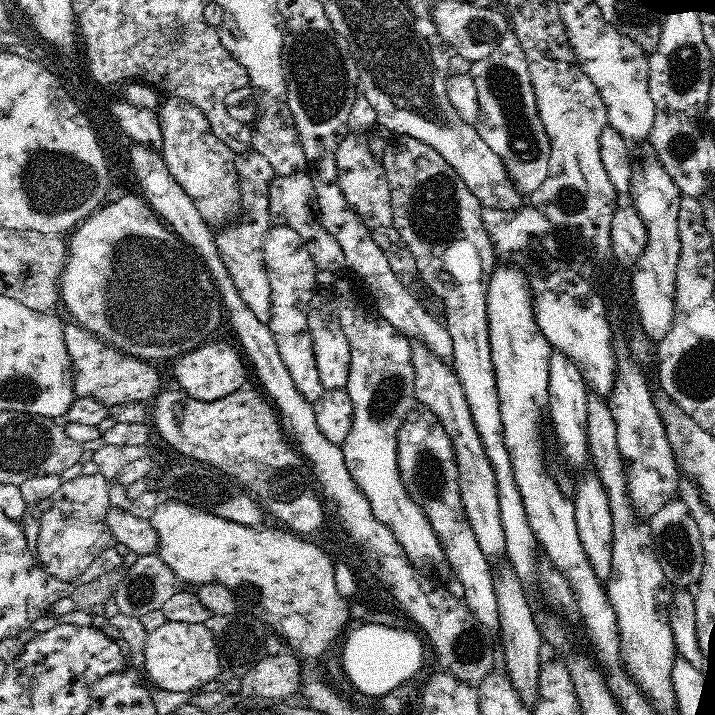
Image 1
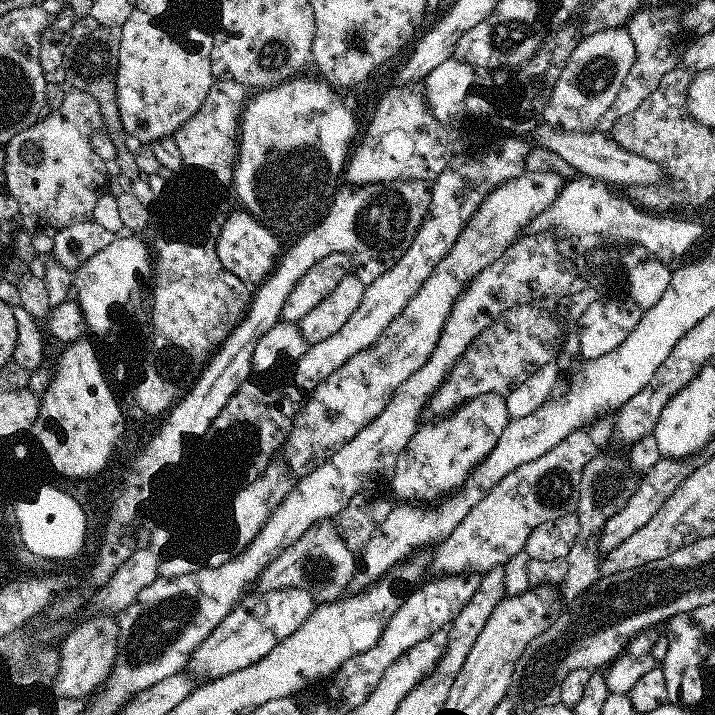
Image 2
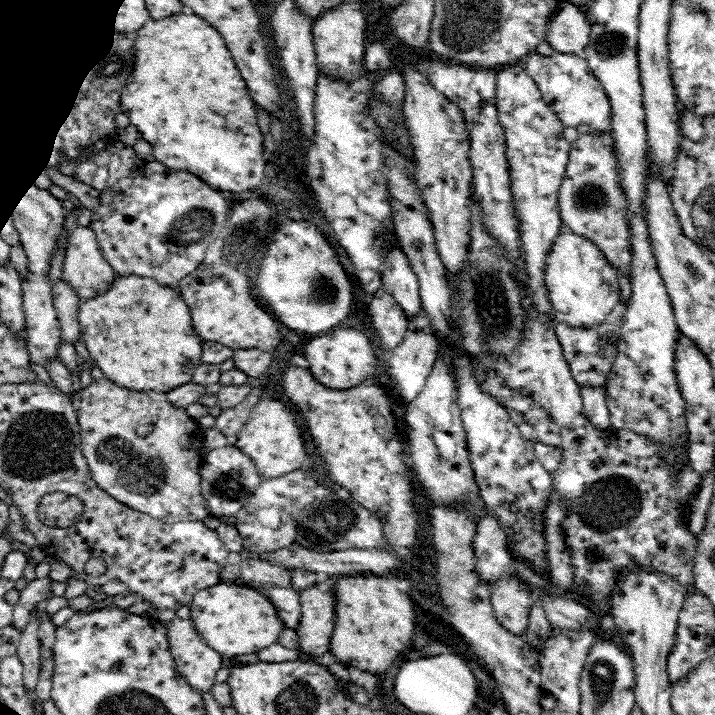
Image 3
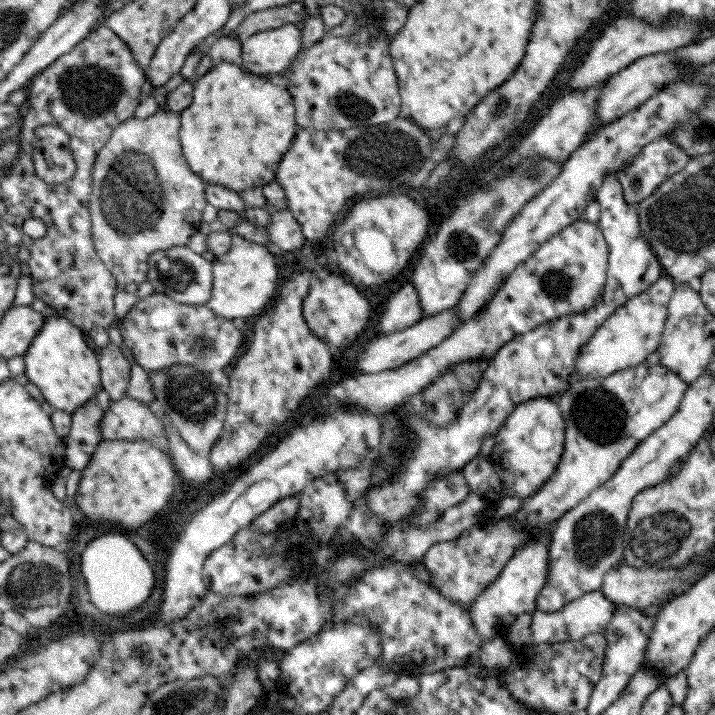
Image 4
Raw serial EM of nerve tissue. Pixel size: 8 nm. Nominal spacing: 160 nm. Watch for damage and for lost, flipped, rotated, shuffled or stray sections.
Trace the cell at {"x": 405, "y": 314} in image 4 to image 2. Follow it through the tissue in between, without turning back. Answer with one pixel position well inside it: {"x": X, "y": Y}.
{"x": 317, "y": 283}

